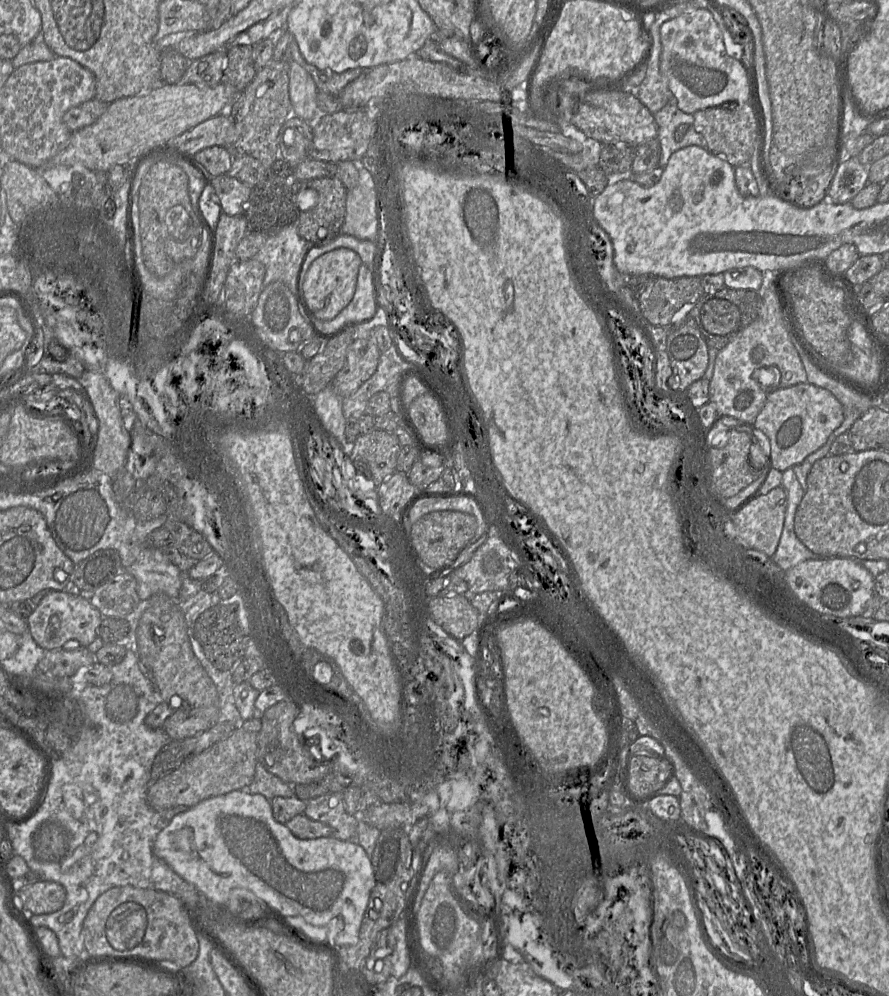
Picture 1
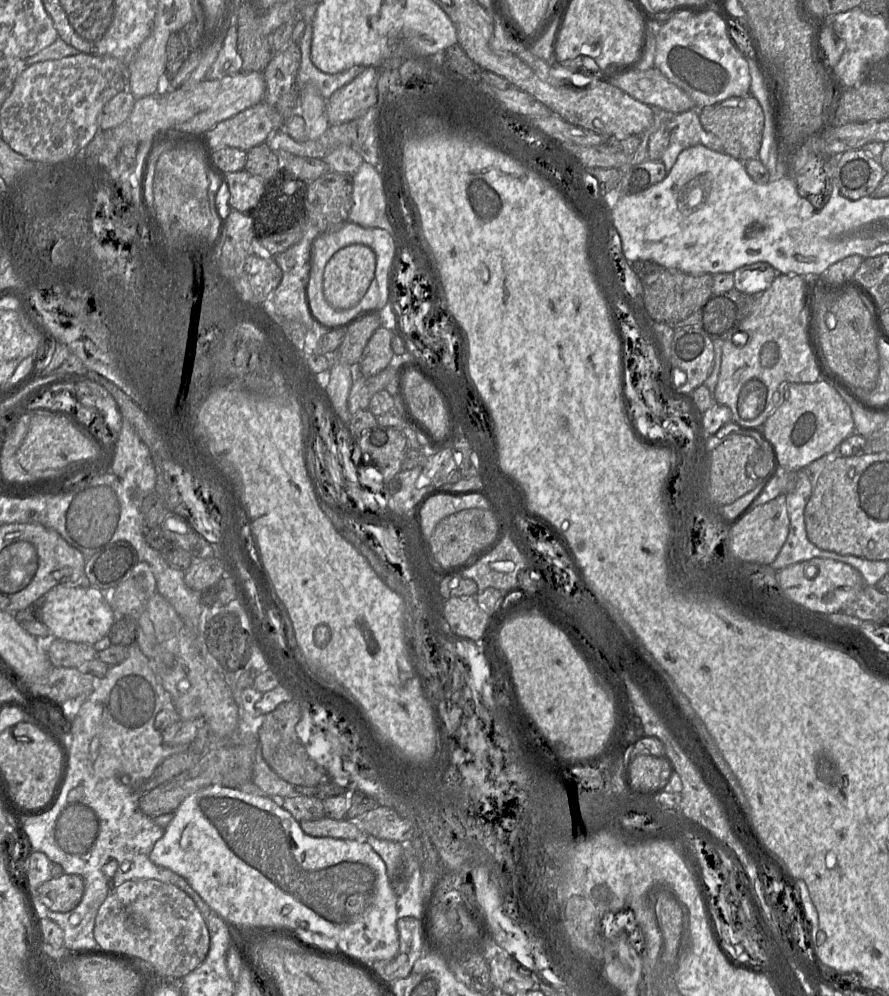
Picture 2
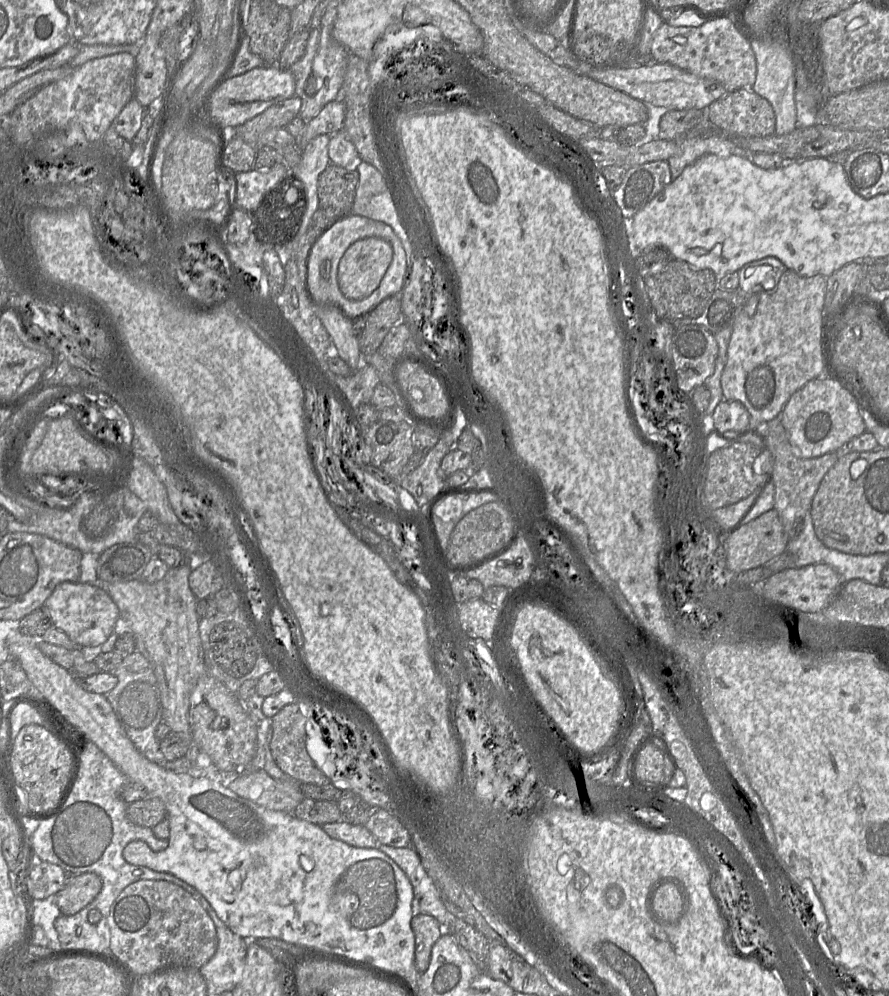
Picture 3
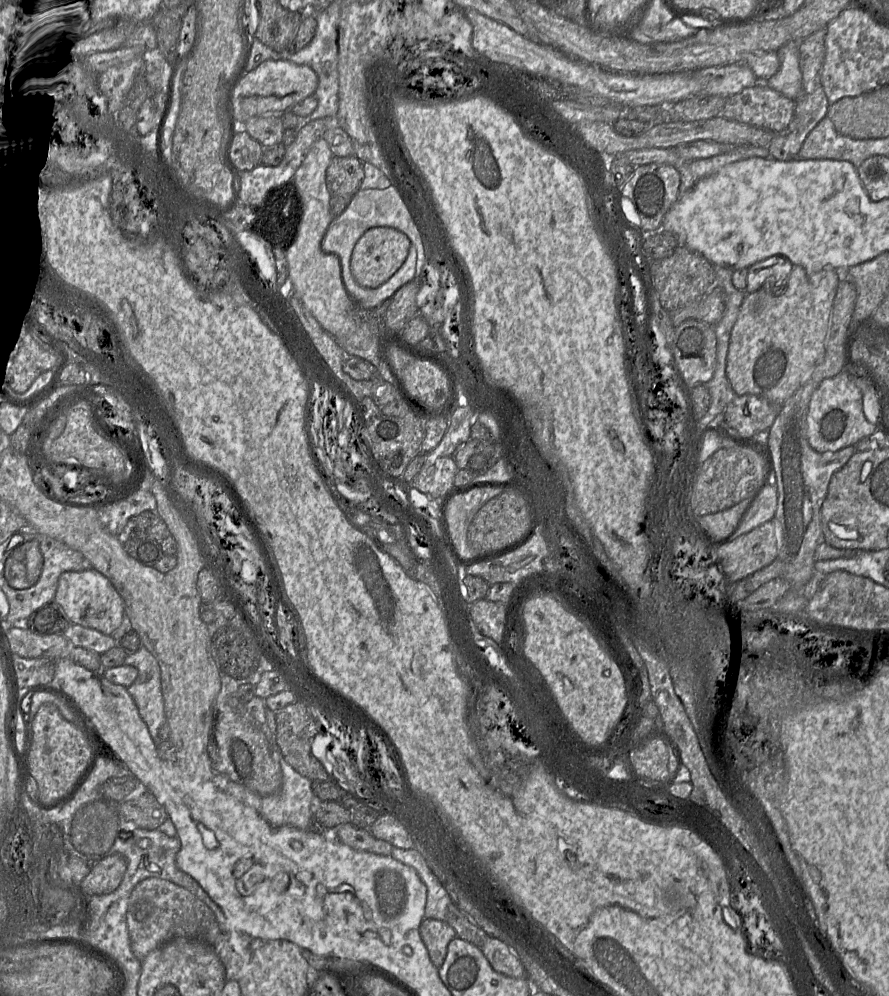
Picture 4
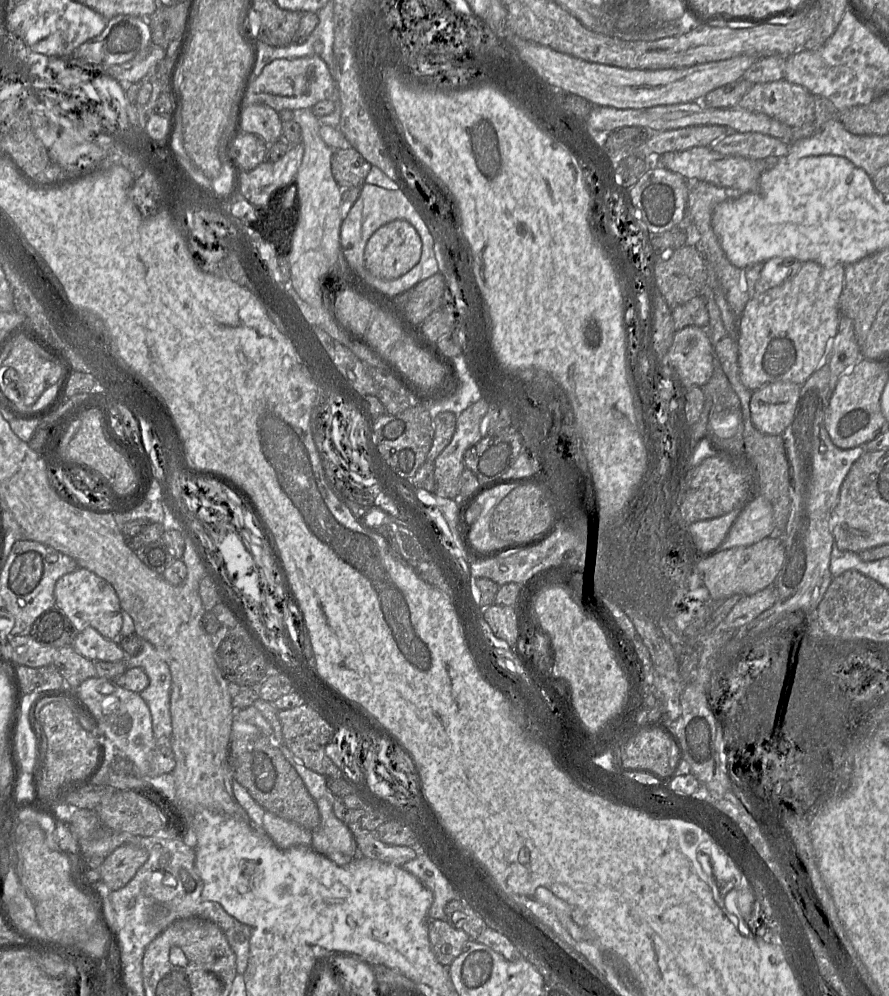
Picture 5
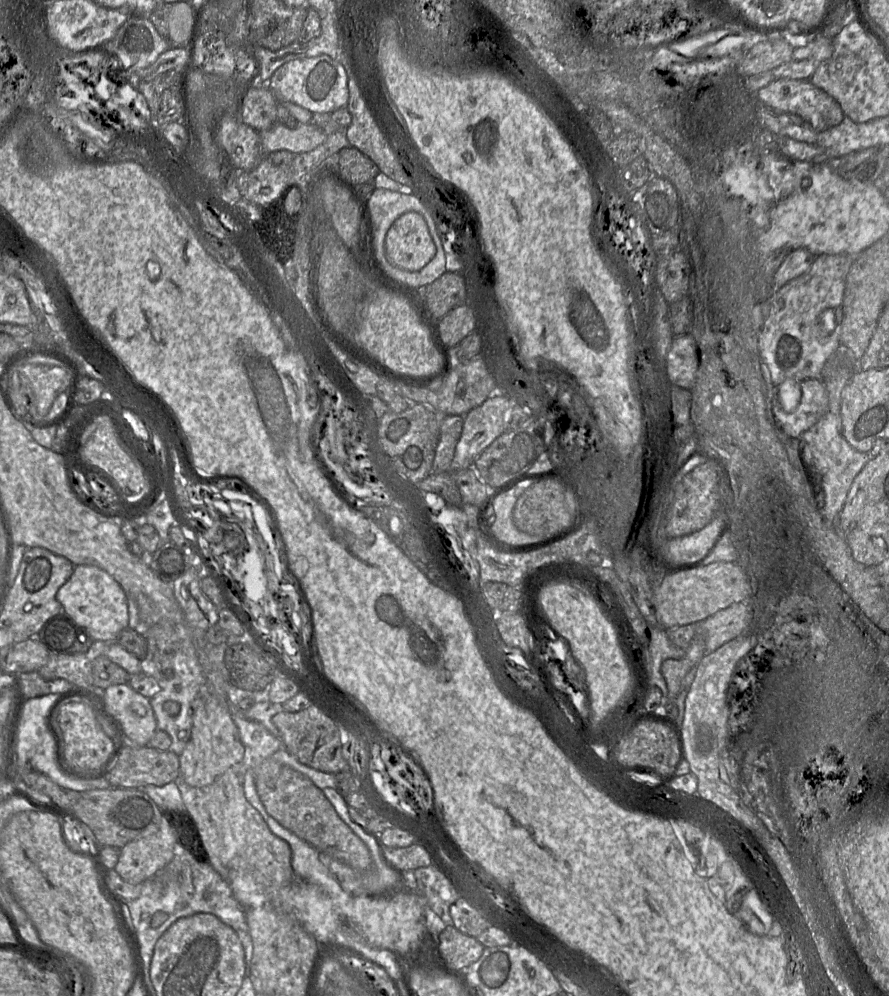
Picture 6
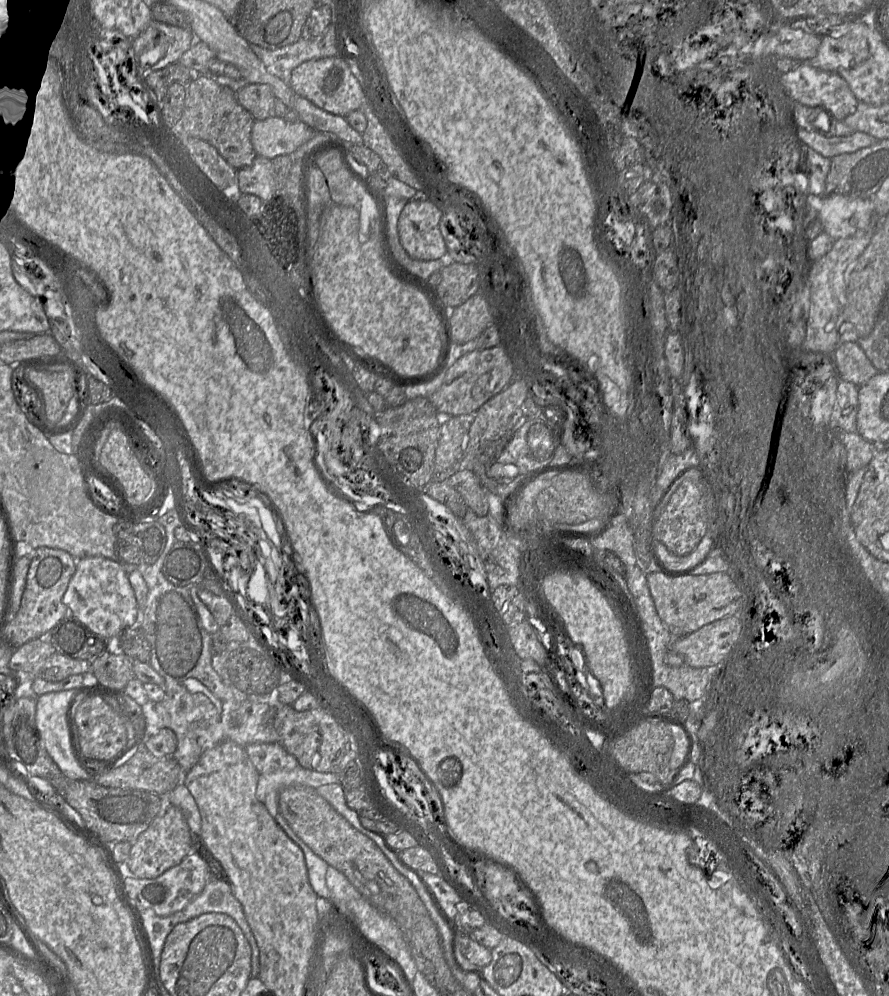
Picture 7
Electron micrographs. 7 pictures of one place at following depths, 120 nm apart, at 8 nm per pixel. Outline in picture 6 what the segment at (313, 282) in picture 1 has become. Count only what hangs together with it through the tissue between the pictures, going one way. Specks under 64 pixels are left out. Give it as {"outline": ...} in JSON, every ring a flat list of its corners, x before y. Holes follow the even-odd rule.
{"outline":[[405,212,390,226,385,237,388,261,405,271,417,272,436,254,427,223,417,212]]}

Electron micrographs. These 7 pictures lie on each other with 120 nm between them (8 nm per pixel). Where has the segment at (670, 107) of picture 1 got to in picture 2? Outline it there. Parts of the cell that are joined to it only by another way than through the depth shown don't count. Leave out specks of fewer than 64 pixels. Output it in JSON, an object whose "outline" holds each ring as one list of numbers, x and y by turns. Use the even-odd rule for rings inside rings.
{"outline":[[696,108,673,115,667,126,670,133,669,145,660,159,667,173,686,148,701,144,713,151,722,151,720,140,701,125]]}

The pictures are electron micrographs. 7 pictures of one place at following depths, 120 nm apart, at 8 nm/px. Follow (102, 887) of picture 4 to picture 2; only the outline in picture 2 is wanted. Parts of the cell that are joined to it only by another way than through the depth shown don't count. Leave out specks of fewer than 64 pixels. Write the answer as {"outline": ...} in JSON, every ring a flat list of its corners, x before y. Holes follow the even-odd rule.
{"outline":[[79,875,51,878,36,890,36,897,52,912,72,911,80,903,84,882]]}

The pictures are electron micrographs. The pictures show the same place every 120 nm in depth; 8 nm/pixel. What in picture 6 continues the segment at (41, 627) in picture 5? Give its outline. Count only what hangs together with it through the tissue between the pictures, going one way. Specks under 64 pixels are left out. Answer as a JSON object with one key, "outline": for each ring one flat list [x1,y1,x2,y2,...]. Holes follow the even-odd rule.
{"outline":[[64,611,50,618,38,632,50,654,90,654,94,640]]}

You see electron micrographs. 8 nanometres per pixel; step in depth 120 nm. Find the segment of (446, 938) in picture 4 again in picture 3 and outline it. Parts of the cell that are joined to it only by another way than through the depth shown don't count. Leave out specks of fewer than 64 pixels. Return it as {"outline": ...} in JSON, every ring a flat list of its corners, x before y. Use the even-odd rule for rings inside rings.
{"outline":[[414,915,410,922,415,937,414,964,419,974,428,968,431,949,444,932,444,928,432,916]]}

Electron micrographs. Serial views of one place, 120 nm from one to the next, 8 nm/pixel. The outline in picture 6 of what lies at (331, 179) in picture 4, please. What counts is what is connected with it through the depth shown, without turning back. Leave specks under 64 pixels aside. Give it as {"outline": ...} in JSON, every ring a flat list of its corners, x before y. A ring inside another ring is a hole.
{"outline":[[348,146,339,152,338,172,350,186,355,186,374,180,380,170,369,157,357,148]]}

